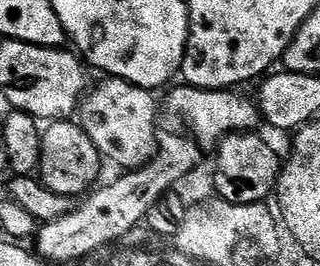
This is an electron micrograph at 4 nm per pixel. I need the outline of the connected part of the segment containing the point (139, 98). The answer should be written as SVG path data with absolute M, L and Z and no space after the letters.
M110 77L103 85L98 85L85 94L80 106L80 124L83 131L96 143L98 152L107 162L119 165L119 170L133 171L142 169L154 158L154 152L158 149L160 140L160 128L158 129L158 105L154 102L155 94L148 89L141 89L132 83L122 81L118 77Z

